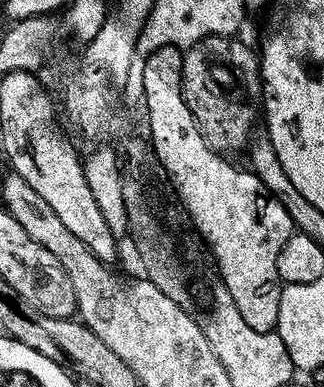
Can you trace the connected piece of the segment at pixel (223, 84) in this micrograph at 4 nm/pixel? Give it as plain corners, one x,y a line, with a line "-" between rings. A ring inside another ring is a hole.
211,35
198,41
193,47
183,52
182,65
182,97
186,97
186,105
206,145
212,151
229,153
243,152
249,146
254,130
252,126
258,123
258,108
262,103
262,84
260,81
260,61
255,50
251,51
240,37
227,35

